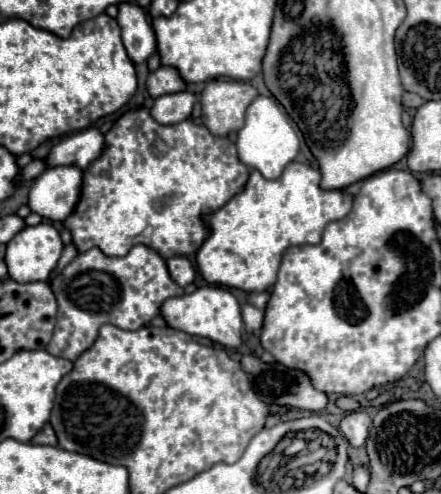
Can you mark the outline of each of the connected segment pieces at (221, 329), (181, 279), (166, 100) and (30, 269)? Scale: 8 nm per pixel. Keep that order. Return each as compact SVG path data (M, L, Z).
M205 285L189 295L183 297L173 297L163 303L161 309L165 321L169 327L185 331L189 335L199 335L207 337L215 343L221 343L223 347L239 347L241 345L241 333L243 333L243 321L241 321L241 307L233 293L225 287L215 287L215 285Z
M171 257L167 261L167 267L169 267L173 281L181 287L187 287L195 279L195 269L187 257Z
M189 91L161 95L155 99L149 113L161 125L175 125L175 123L185 121L191 115L195 101L197 101L197 95L193 95Z
M39 223L35 227L25 227L19 231L9 243L5 261L9 267L9 277L17 283L35 283L35 281L47 281L51 271L57 267L57 261L63 251L63 241L59 231L49 223Z

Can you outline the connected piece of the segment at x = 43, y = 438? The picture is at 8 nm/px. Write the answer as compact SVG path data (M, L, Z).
M45 423L45 427L31 439L33 443L37 445L57 445L57 437L55 437L55 431L49 423Z

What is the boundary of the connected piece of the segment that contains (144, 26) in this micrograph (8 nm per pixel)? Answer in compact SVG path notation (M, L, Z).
M121 3L117 21L121 27L121 39L129 59L133 63L145 63L149 55L153 55L157 49L155 31L145 11L137 3Z

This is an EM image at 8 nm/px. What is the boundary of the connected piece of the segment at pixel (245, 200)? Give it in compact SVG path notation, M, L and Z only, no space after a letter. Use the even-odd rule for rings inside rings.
M293 161L279 179L265 179L251 171L245 191L225 207L205 217L209 237L197 251L197 267L207 283L243 291L267 291L275 279L281 257L291 245L317 245L327 223L343 219L353 205L353 195L341 189L321 189L321 173L311 165Z

